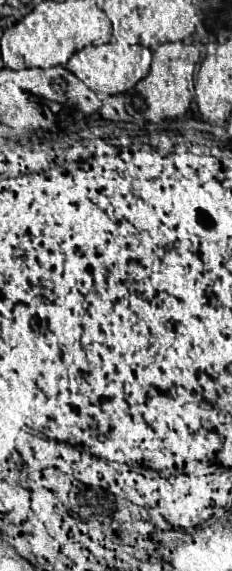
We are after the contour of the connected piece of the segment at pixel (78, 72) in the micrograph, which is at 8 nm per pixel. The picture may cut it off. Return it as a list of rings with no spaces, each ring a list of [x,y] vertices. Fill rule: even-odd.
[[[88,44],[82,50],[74,52],[66,64],[66,68],[90,90],[100,94],[120,94],[134,88],[152,66],[152,50],[140,44]]]

